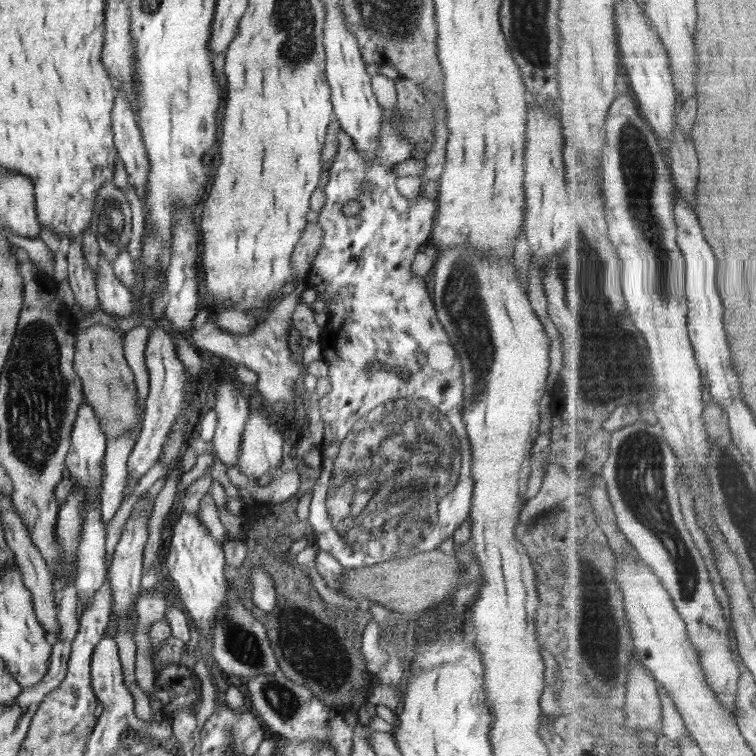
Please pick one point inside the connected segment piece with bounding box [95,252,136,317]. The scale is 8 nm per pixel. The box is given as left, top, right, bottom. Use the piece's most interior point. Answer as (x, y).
(116, 300)

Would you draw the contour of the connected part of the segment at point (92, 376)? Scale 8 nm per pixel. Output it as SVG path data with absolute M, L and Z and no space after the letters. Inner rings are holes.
M101 324L76 332L73 368L81 379L84 398L94 407L95 413L99 416L101 429L106 438L118 438L122 432L132 430L135 424L138 426L138 438L143 418L137 421L137 391L134 375L124 357L121 334Z

